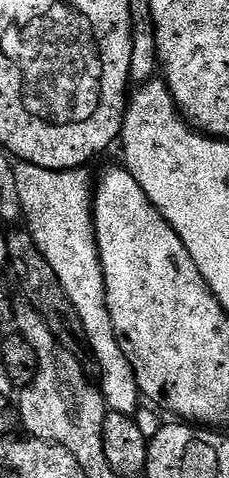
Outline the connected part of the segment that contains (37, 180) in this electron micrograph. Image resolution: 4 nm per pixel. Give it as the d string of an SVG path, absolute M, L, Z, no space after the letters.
M20 163L16 165L16 178L20 181L20 204L23 212L32 216L30 232L41 251L50 259L50 265L58 275L66 295L80 313L80 325L96 352L96 361L104 372L102 392L104 402L113 413L135 414L142 435L149 441L155 438L164 424L164 419L153 406L145 405L139 412L136 408L142 402L140 384L129 354L122 348L118 334L108 311L108 288L104 282L104 262L101 260L101 245L97 236L97 222L94 220L94 177L87 168L47 169L37 165Z

